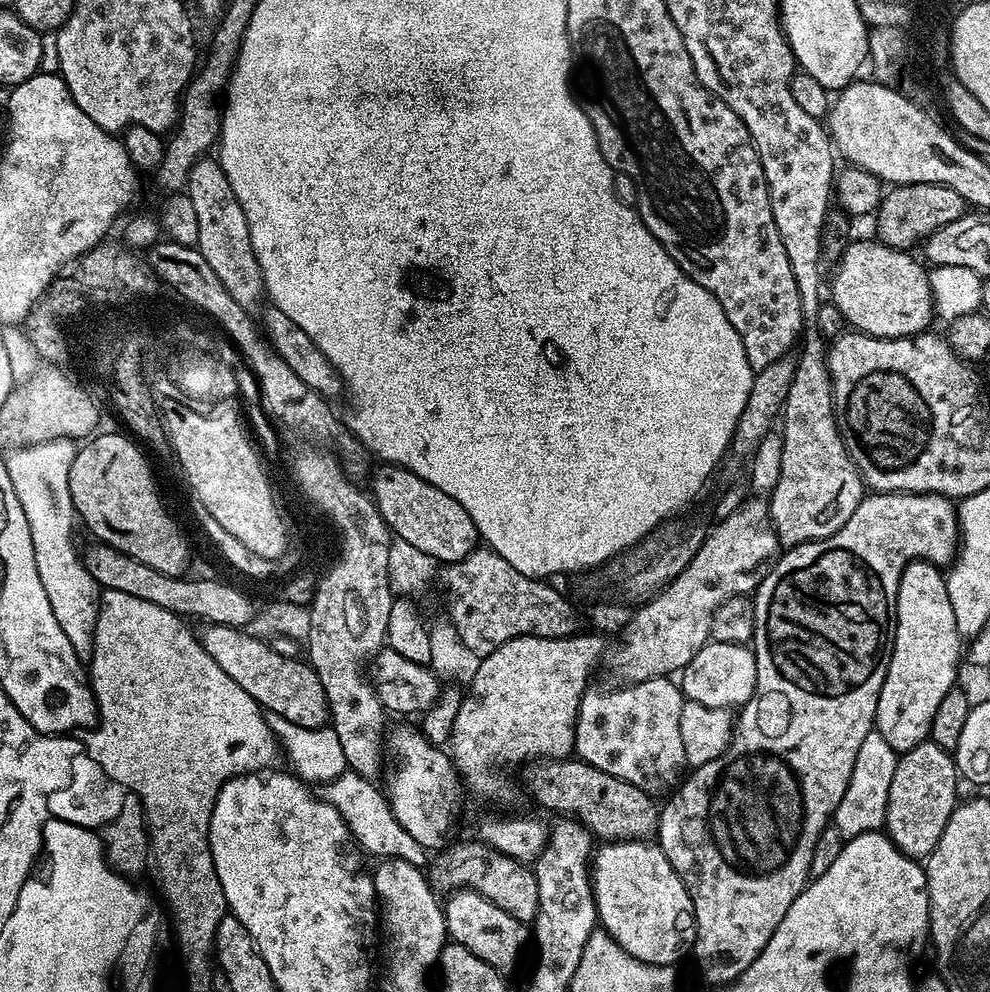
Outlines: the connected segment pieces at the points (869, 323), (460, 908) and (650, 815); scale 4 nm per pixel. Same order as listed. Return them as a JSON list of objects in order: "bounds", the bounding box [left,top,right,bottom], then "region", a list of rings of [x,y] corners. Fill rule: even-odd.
[{"bounds":[831,239,934,340],"region":[[[853,239],[845,244],[835,261],[831,303],[842,310],[845,321],[859,333],[883,336],[886,340],[916,336],[934,320],[929,269],[923,263],[920,265],[911,251],[892,248],[880,243],[879,239],[871,239]]]},{"bounds":[443,888,530,974],"region":[[[462,888],[451,893],[447,901],[443,901],[444,917],[448,927],[448,940],[454,944],[466,946],[470,954],[478,954],[482,962],[495,968],[501,974],[509,974],[520,964],[524,951],[530,948],[529,925],[518,922],[506,910],[494,906],[482,894],[472,892],[469,888]]]},{"bounds":[524,758,658,842],"region":[[[579,758],[563,760],[545,759],[537,763],[533,772],[524,776],[524,784],[532,788],[532,796],[544,808],[549,808],[560,818],[568,817],[584,825],[600,842],[618,840],[643,840],[657,831],[658,804],[648,793],[614,778]]]}]

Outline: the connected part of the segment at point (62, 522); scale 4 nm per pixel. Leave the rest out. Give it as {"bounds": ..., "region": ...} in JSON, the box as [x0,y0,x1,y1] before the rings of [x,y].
{"bounds":[4,437,101,664],"region":[[[60,437],[11,449],[4,463],[14,492],[26,513],[33,539],[35,566],[38,567],[38,576],[45,587],[54,618],[79,660],[87,664],[92,660],[93,630],[100,613],[101,589],[86,570],[78,548],[76,552],[72,542],[72,524],[76,522],[76,515],[73,499],[70,498],[69,474],[76,449],[73,439]]]}

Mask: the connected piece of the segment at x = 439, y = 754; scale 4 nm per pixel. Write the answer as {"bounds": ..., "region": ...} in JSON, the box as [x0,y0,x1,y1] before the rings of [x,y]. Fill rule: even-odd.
{"bounds":[386,726,466,850],"region":[[[414,726],[414,728],[396,728],[387,733],[386,736],[386,752],[390,757],[390,764],[392,760],[392,773],[388,776],[388,788],[386,787],[386,795],[388,799],[388,804],[392,808],[394,818],[398,820],[399,826],[402,826],[403,830],[406,830],[410,837],[422,845],[424,849],[433,850],[443,850],[448,847],[449,844],[453,843],[454,836],[452,836],[452,831],[456,828],[456,819],[460,816],[460,811],[464,808],[464,792],[466,793],[465,785],[462,783],[462,777],[459,772],[456,771],[456,765],[452,763],[451,755],[443,747],[432,744],[428,741],[421,729]]]}

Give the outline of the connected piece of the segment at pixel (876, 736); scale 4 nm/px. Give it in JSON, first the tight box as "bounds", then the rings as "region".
{"bounds":[832,728,898,841],"region":[[[874,728],[870,734],[866,734],[865,741],[862,742],[861,749],[858,750],[854,760],[850,786],[843,794],[832,819],[833,827],[839,830],[840,836],[845,841],[860,837],[864,833],[879,831],[885,825],[888,793],[898,759],[898,754],[882,738],[879,731]]]}

